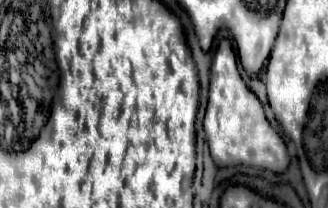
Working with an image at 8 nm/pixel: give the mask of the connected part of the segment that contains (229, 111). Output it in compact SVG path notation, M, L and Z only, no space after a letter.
M228 40L220 42L212 60L210 96L208 96L206 116L204 116L204 134L208 140L210 156L218 168L254 166L254 168L270 170L274 174L282 174L290 164L286 144L266 120L260 100L248 90L246 82L242 80L236 64L236 54Z

